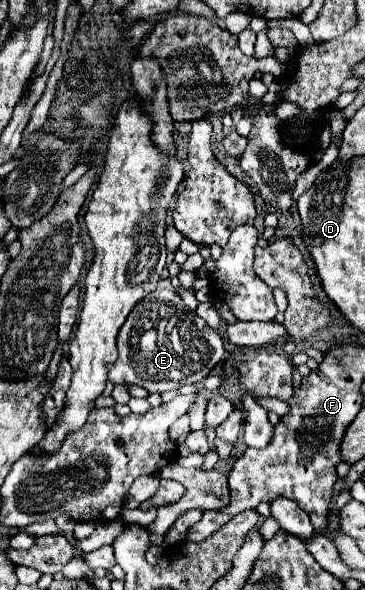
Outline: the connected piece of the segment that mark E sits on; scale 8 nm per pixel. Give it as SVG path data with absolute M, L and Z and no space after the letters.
M156 290L142 298L122 324L118 360L108 364L108 378L114 384L138 384L148 392L166 392L182 384L202 382L222 356L222 336L186 308L174 290Z

